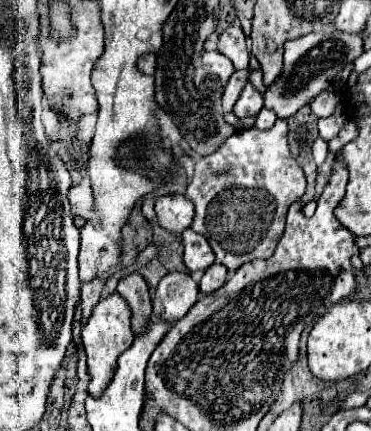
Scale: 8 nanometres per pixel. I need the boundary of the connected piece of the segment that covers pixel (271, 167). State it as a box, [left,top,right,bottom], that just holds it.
[187,119,305,275]

